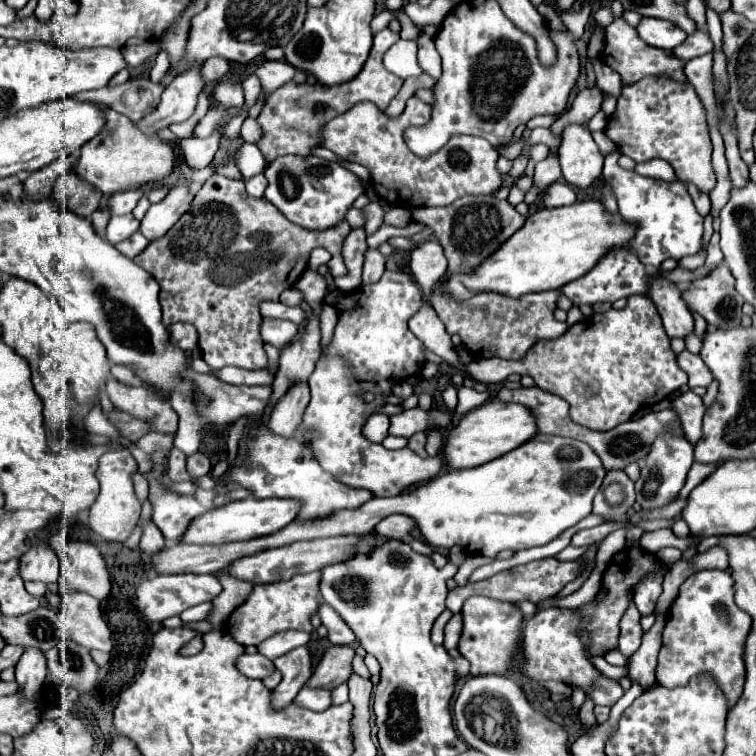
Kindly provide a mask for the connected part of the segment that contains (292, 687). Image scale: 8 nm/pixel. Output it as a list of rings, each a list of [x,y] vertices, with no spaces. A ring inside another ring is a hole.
[[[299,646],[273,660],[273,664],[283,674],[283,680],[271,690],[271,708],[283,710],[291,704],[305,680],[311,676],[311,656],[305,646]]]

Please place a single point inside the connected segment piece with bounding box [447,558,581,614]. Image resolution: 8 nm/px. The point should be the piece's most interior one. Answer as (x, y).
(537, 581)

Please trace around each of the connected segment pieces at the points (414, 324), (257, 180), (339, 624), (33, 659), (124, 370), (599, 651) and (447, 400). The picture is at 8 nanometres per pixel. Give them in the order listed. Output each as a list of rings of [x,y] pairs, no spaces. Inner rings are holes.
[[[639,294],[629,296],[623,310],[611,308],[609,312],[587,316],[555,340],[537,340],[517,362],[481,358],[463,364],[451,336],[445,332],[443,322],[429,304],[409,320],[409,328],[427,350],[477,382],[503,384],[509,374],[531,376],[541,390],[569,402],[569,416],[575,424],[591,430],[611,430],[617,424],[627,422],[639,408],[647,404],[653,406],[687,386],[687,376],[677,364],[677,354],[671,350],[671,340],[665,336],[653,300]]]
[[[257,174],[249,180],[245,180],[245,188],[247,188],[247,194],[249,196],[255,196],[255,198],[261,198],[263,196],[263,190],[267,188],[267,180],[263,174]]]
[[[321,602],[317,614],[319,614],[323,626],[327,626],[329,640],[333,644],[351,644],[351,642],[355,642],[355,634],[351,632],[351,628],[345,624],[345,620],[329,604]]]
[[[25,648],[21,660],[17,662],[17,668],[15,668],[15,680],[17,680],[19,688],[27,696],[33,696],[37,692],[37,688],[41,688],[41,684],[45,684],[45,676],[47,676],[47,658],[45,658],[43,650]]]
[[[111,366],[111,376],[113,376],[117,382],[127,384],[127,386],[139,386],[139,384],[141,384],[139,378],[135,378],[133,372],[131,372],[131,368],[127,368],[127,366]]]
[[[631,546],[629,552],[621,550],[617,552],[611,562],[607,564],[601,586],[605,588],[605,598],[597,600],[593,598],[585,606],[579,608],[541,608],[527,624],[523,632],[523,654],[525,654],[525,666],[523,674],[533,680],[557,680],[563,684],[573,684],[581,688],[595,704],[601,706],[613,706],[621,696],[623,688],[617,680],[611,680],[603,676],[591,662],[593,656],[605,656],[607,652],[617,648],[619,638],[619,620],[629,608],[629,602],[633,598],[633,592],[645,576],[663,572],[667,574],[669,566],[665,566],[657,556],[647,554],[643,548]],[[579,630],[589,632],[589,644],[583,644],[583,640],[577,636]]]
[[[448,385],[442,392],[444,405],[447,408],[455,409],[458,403],[457,389],[452,385]]]

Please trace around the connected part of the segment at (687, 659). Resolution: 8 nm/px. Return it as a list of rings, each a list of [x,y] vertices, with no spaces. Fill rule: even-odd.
[[[701,570],[691,574],[675,598],[667,624],[663,630],[663,646],[657,658],[657,682],[667,688],[687,684],[699,672],[711,672],[729,700],[729,708],[741,696],[745,682],[745,666],[741,660],[745,636],[749,634],[751,620],[733,602],[733,578],[727,570]]]

